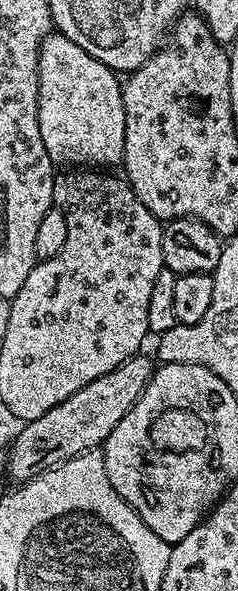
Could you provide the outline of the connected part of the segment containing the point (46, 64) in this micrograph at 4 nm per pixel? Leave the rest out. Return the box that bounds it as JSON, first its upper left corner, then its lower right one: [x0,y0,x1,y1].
[37,34,125,166]

